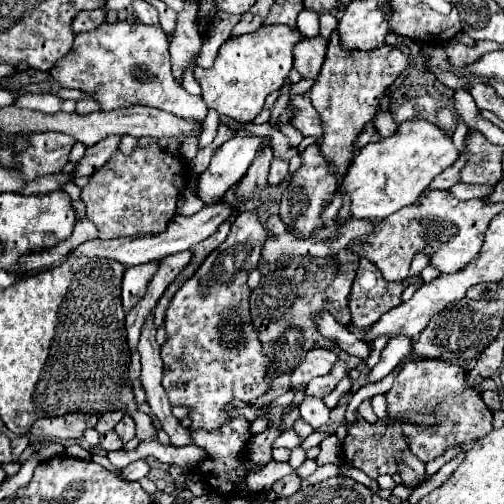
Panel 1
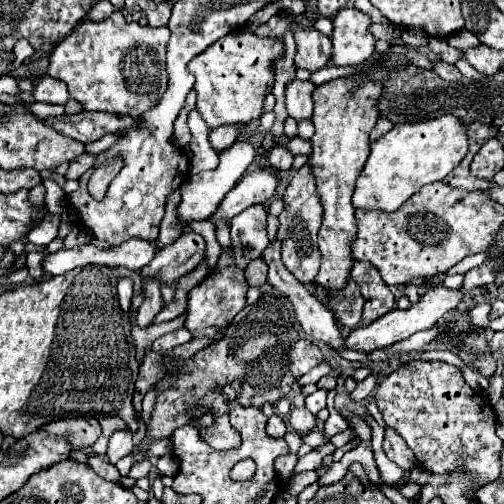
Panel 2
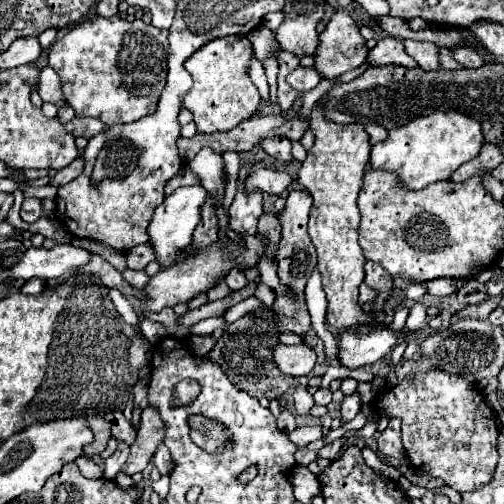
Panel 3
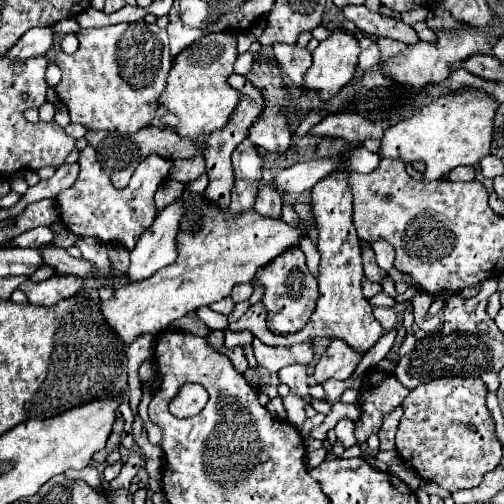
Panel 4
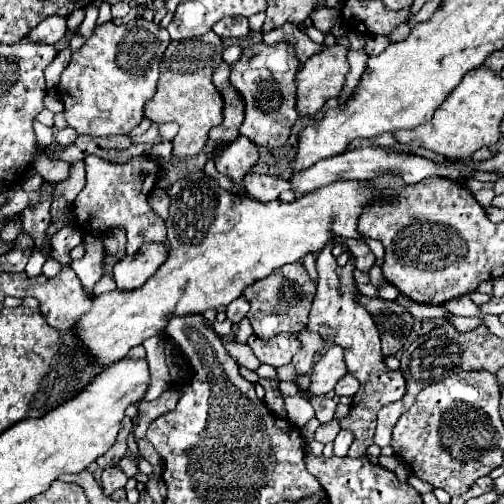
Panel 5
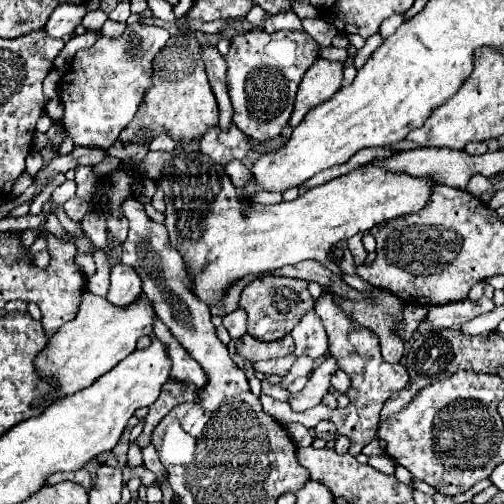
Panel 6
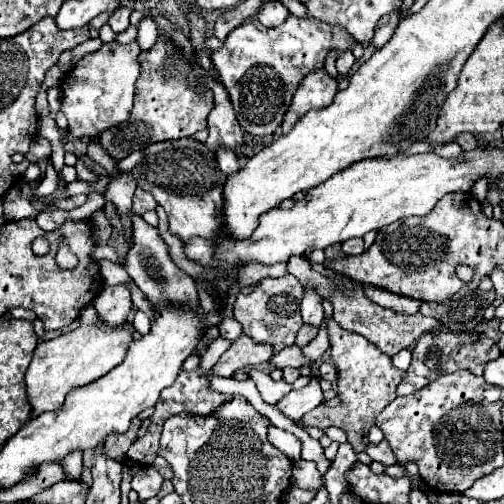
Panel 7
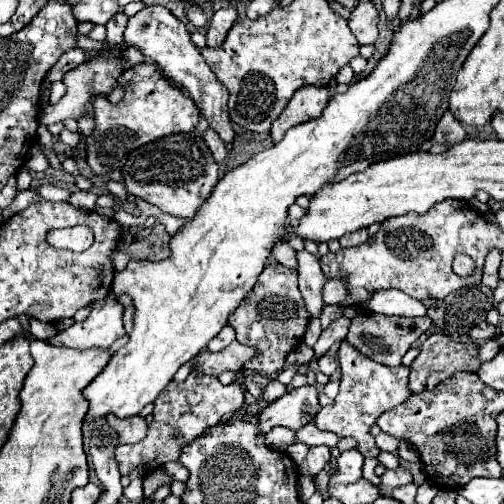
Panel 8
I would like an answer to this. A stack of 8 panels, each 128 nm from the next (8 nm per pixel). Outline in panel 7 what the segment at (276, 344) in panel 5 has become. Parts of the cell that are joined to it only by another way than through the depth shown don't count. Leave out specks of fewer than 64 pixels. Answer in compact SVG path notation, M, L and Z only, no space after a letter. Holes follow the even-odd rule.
M303 324L301 329L297 333L295 344L300 347L306 346L310 341L312 341L317 336L318 332L319 328ZM240 336L232 342L232 346L224 352L224 356L216 362L212 372L216 376L230 378L236 370L246 366L258 366L262 362L268 362L272 358L272 346L268 344L256 344L248 336Z

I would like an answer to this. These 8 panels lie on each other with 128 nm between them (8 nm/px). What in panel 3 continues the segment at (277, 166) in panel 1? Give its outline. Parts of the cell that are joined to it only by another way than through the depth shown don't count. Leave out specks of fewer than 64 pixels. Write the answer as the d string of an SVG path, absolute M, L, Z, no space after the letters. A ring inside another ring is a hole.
M272 138L272 140L262 140L260 142L262 150L266 154L270 154L272 158L276 160L282 160L282 162L290 162L292 160L292 154L290 154L290 140L288 138Z

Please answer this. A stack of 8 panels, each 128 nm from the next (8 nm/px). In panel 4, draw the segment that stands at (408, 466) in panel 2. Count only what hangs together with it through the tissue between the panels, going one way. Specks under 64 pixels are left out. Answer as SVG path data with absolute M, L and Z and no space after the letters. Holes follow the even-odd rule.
M394 408L388 416L384 416L382 426L378 430L378 438L380 438L380 450L394 450L394 436L402 418L402 408Z

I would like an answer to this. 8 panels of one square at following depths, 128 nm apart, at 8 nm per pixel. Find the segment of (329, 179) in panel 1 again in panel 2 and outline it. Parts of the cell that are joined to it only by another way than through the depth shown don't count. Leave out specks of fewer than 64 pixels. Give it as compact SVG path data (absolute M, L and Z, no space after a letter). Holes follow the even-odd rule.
M302 166L296 176L292 178L290 186L284 192L284 210L278 216L278 234L276 238L282 242L282 262L288 272L296 276L302 284L312 284L314 276L320 268L320 250L318 250L318 228L322 224L322 204L316 192L316 184L312 182L314 176L310 174L310 166Z

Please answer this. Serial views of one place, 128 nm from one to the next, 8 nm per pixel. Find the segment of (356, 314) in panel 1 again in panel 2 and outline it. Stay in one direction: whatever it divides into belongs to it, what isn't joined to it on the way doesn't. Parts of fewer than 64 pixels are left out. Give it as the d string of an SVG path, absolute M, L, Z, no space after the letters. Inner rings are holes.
M356 262L352 268L352 278L358 282L360 292L364 296L364 316L362 318L366 322L374 322L394 308L396 298L392 290L384 284L384 280L380 278L374 266L370 266L368 262Z

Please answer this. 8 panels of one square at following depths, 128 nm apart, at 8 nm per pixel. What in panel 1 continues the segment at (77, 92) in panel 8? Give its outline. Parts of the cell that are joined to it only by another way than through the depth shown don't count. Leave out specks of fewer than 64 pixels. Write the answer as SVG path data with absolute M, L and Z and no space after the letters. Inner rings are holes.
M118 20L114 24L104 22L92 32L80 32L74 38L72 50L54 64L50 76L62 88L76 88L90 94L106 112L140 104L166 110L186 120L200 120L200 124L208 114L200 96L192 96L176 84L170 70L168 36L162 26Z

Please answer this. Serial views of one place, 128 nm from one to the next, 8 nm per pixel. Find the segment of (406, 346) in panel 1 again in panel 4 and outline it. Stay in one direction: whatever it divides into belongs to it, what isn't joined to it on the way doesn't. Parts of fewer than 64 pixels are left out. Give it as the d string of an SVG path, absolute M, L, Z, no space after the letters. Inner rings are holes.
M340 420L334 428L336 432L336 438L338 442L344 446L344 448L350 448L356 444L356 438L354 438L354 422L352 420Z

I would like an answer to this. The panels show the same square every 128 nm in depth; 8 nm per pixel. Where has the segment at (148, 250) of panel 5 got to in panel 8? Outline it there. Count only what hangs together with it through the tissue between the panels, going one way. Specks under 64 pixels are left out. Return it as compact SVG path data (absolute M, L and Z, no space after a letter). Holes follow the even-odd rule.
M110 292L104 300L92 304L92 312L84 322L74 322L70 328L60 330L56 336L46 342L60 348L108 348L112 342L124 336L122 326L122 310L116 296Z

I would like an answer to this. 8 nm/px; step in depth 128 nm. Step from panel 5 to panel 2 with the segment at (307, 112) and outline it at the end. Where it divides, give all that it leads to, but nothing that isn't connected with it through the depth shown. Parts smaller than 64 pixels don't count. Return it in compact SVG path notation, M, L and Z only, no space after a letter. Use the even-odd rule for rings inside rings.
M342 8L332 18L332 66L358 66L374 52L370 16L356 8Z

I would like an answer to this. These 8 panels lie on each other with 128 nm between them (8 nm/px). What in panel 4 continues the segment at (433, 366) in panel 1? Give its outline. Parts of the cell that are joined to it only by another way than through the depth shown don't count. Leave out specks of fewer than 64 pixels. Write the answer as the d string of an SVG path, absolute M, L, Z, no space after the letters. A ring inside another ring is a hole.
M436 378L406 396L404 416L396 432L396 450L404 464L420 478L430 480L450 494L476 488L486 472L502 458L494 418L486 408L488 388L480 378Z

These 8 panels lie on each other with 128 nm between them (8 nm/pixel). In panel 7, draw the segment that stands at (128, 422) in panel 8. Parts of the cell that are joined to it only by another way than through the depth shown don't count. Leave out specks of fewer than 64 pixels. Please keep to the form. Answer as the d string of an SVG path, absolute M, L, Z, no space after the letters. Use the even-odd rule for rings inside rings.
M134 418L128 432L120 434L120 436L108 436L108 440L104 442L104 450L112 460L124 462L126 460L126 452L130 448L130 444L138 438L138 428L140 428L140 418Z

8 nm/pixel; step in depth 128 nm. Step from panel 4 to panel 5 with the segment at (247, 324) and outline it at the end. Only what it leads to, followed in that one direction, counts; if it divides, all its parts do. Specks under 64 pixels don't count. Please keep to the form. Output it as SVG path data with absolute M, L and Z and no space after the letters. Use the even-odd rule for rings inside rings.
M332 242L318 254L316 268L318 268L318 292L312 302L310 310L310 322L308 328L320 332L322 338L330 340L336 346L342 346L344 350L344 360L348 374L356 376L360 380L360 390L354 396L354 402L350 406L350 414L340 420L340 428L350 430L354 434L354 442L348 450L348 456L360 458L364 456L366 448L372 444L372 436L376 430L376 412L394 400L400 400L406 392L406 380L400 370L390 370L384 362L384 354L380 348L380 332L368 314L364 306L360 306L354 300L356 294L356 284L352 278L354 270L354 260L348 262L344 268L336 264L336 258L332 256Z

